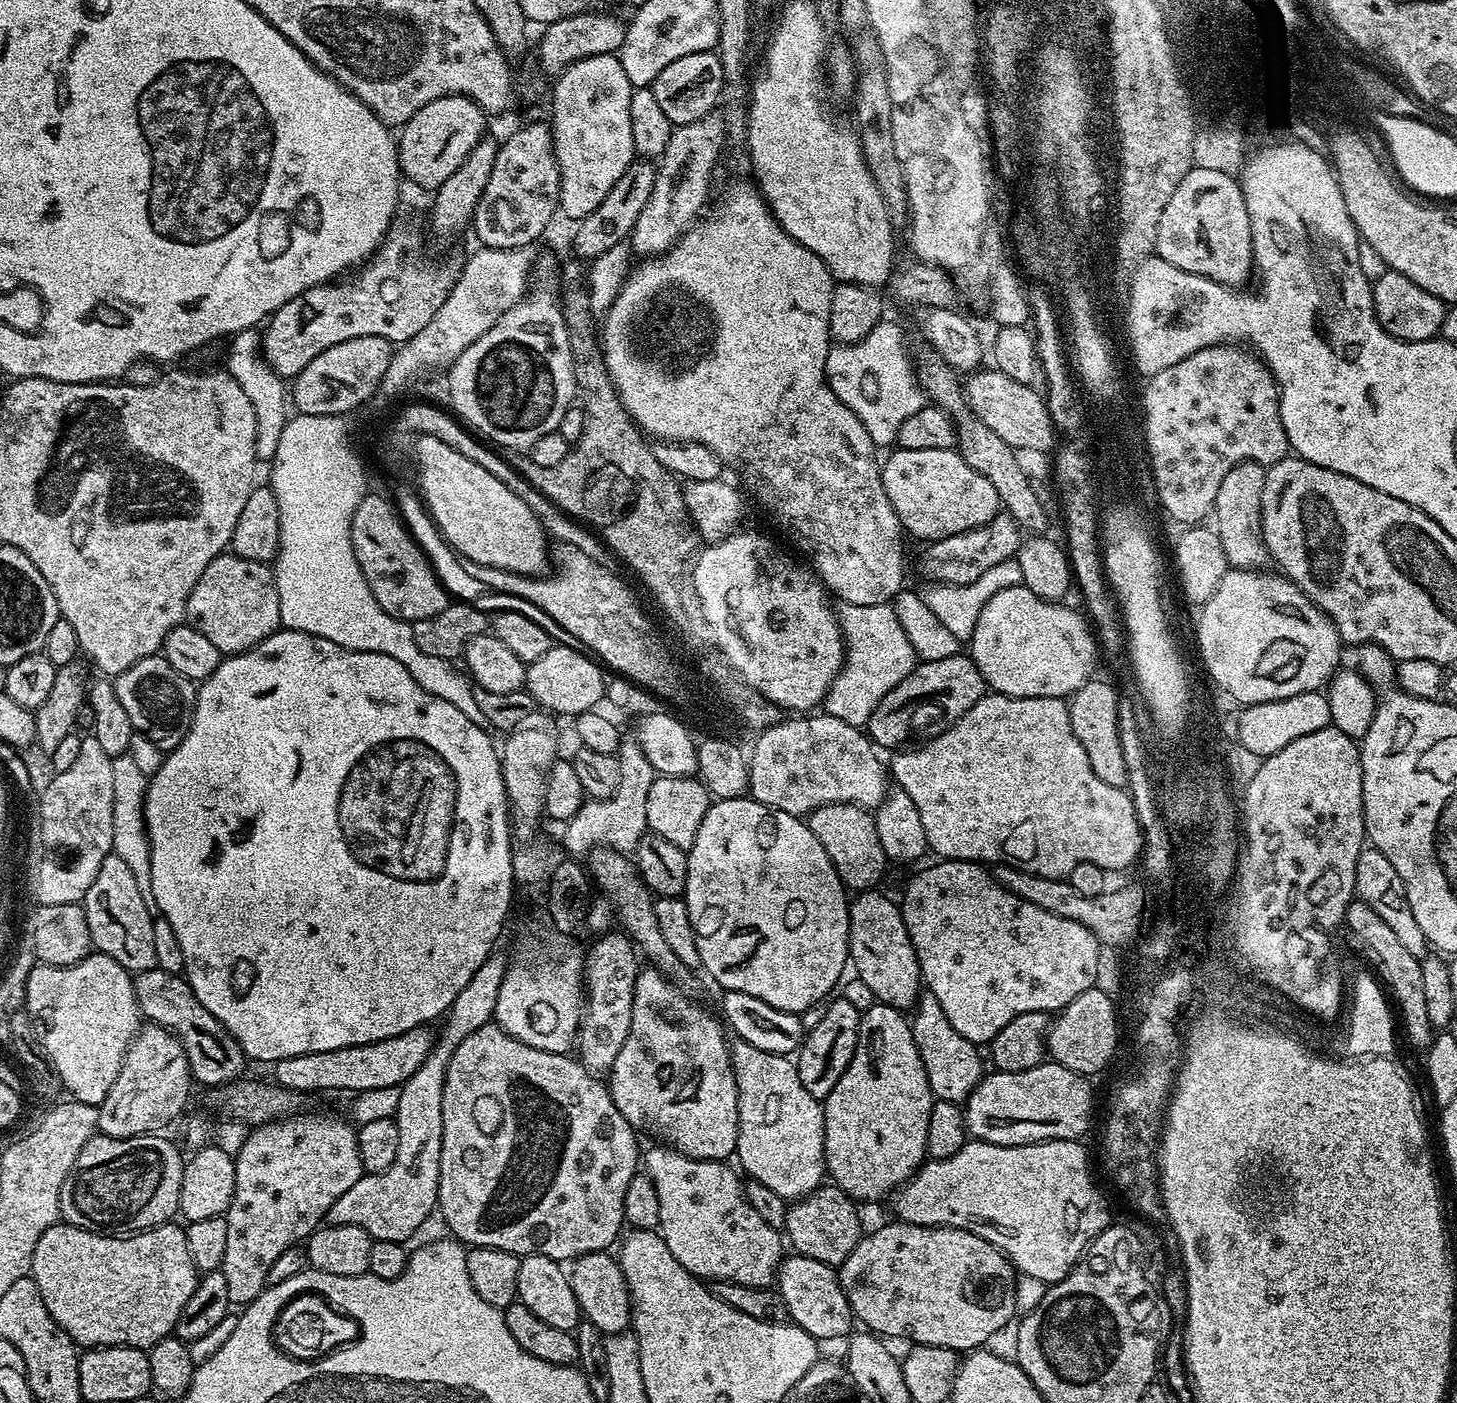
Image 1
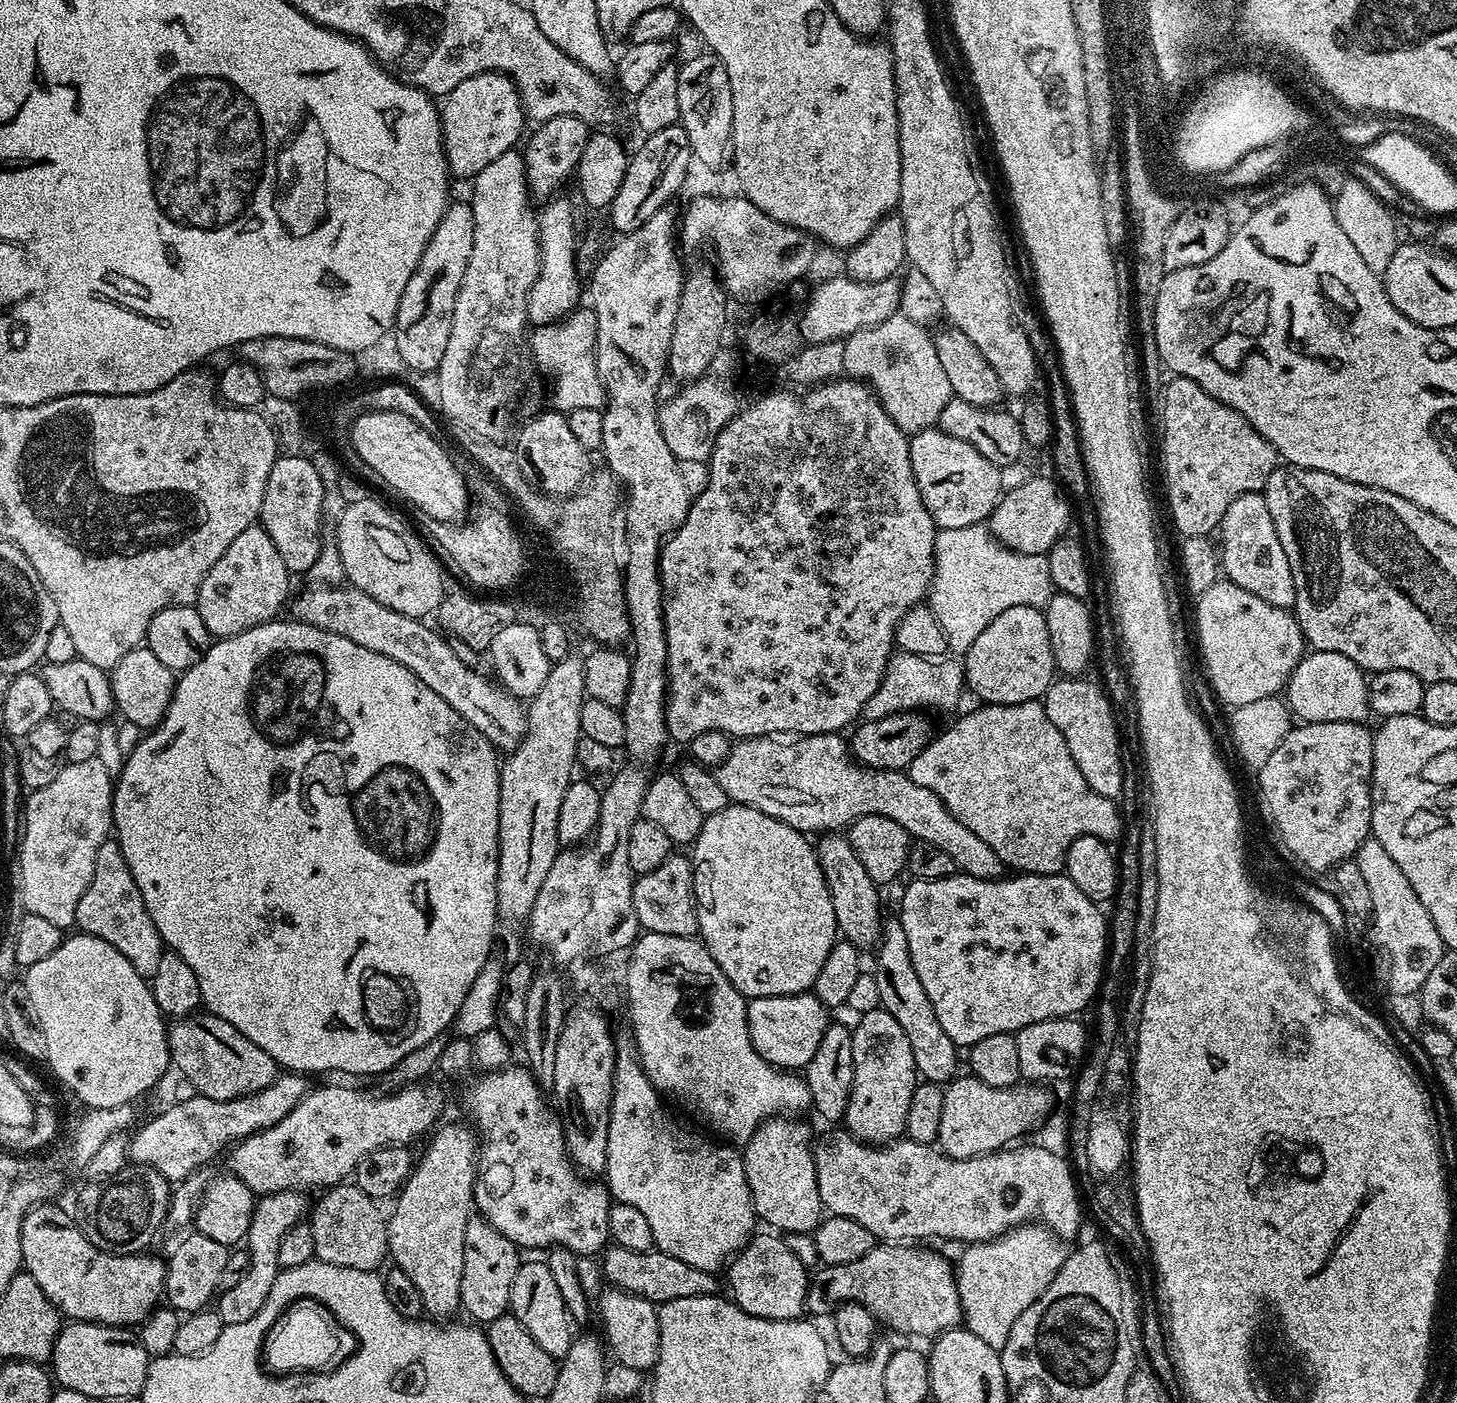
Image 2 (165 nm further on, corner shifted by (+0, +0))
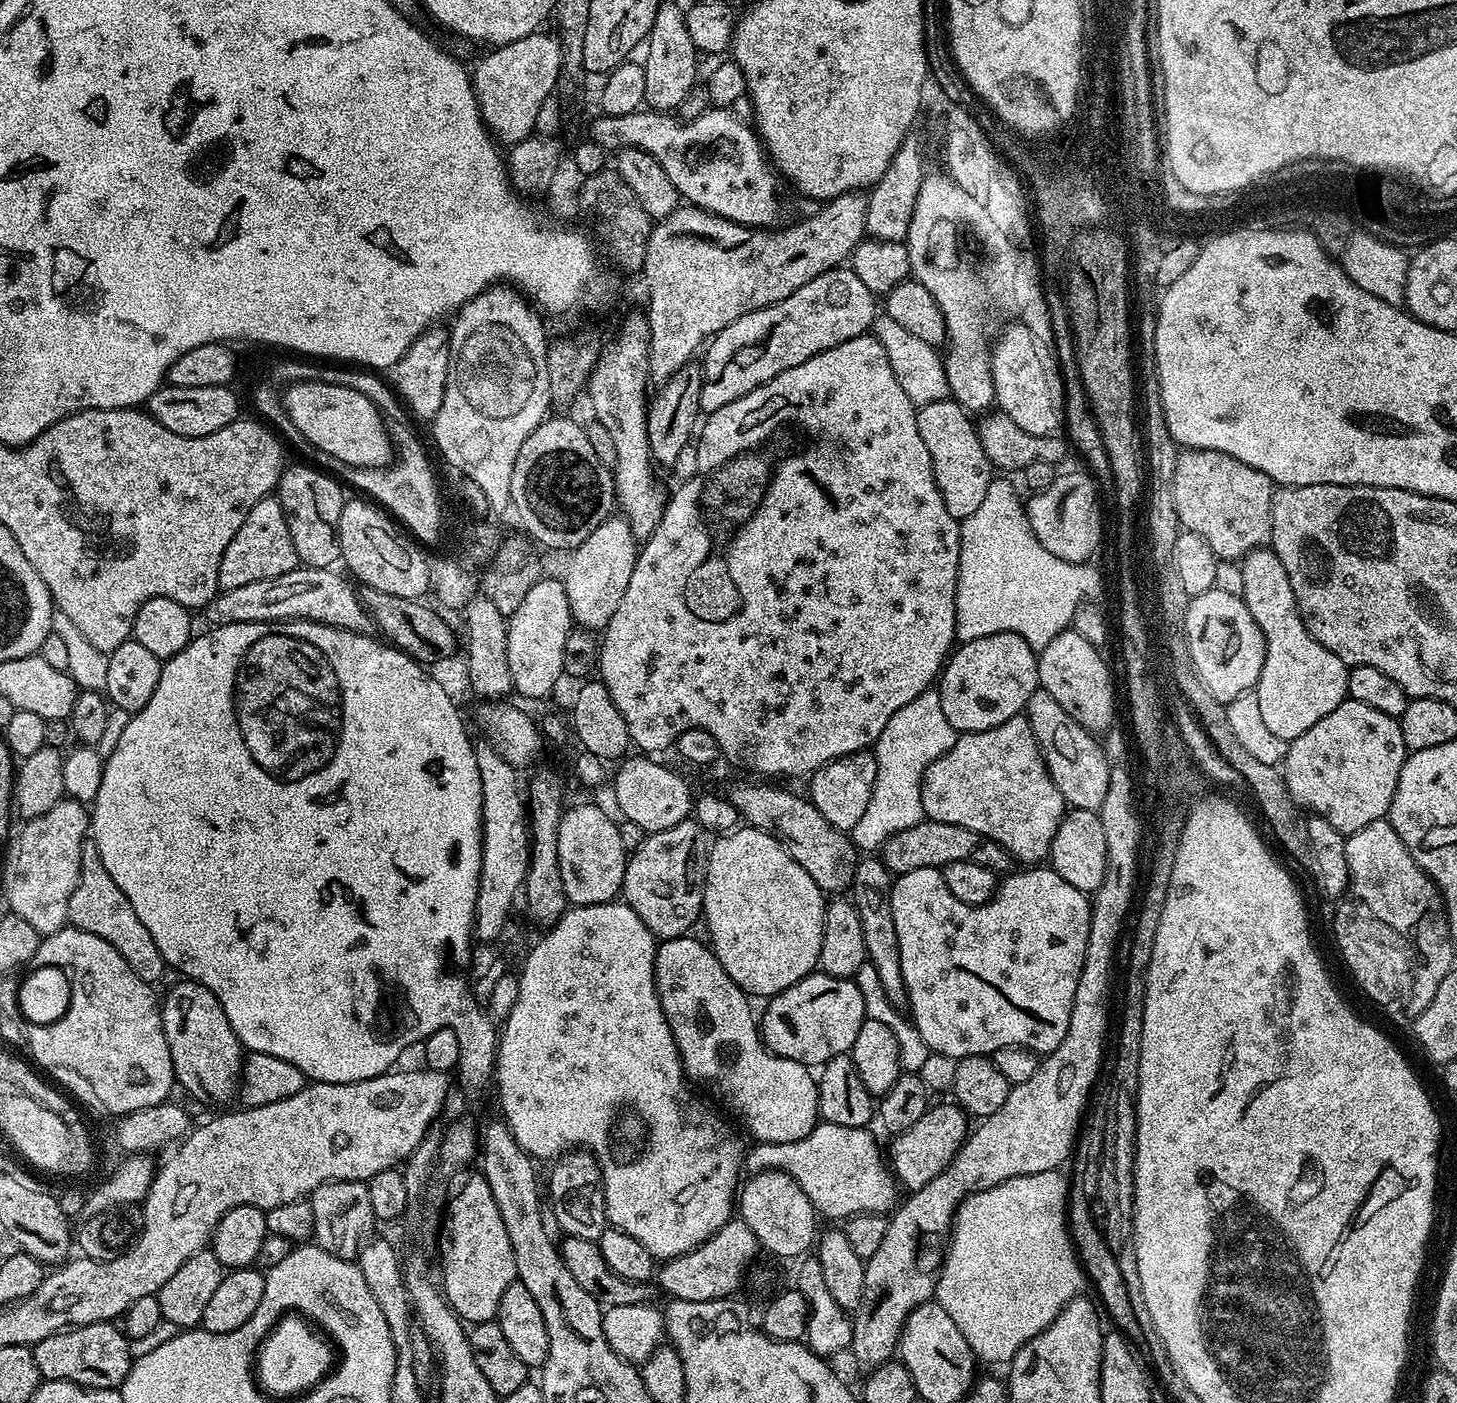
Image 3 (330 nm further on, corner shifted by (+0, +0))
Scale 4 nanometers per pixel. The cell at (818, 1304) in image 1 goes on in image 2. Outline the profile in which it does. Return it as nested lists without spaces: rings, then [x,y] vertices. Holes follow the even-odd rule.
[[[753,1235],[747,1246],[741,1252],[737,1252],[727,1265],[728,1288],[732,1291],[730,1299],[733,1304],[751,1316],[766,1318],[767,1320],[799,1320],[805,1315],[808,1303],[809,1269],[805,1268],[802,1262],[798,1262],[798,1258],[794,1254],[790,1254],[786,1242],[779,1235],[760,1235]]]

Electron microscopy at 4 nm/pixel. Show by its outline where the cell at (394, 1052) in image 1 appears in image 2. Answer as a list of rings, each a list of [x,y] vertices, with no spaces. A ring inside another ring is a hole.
[[[285,1071],[277,1075],[270,1086],[242,1098],[215,1100],[192,1094],[189,1100],[180,1100],[170,1105],[165,1112],[158,1113],[144,1125],[141,1123],[131,1133],[133,1136],[128,1140],[131,1163],[150,1166],[169,1182],[185,1180],[200,1170],[203,1164],[210,1163],[223,1148],[231,1149],[255,1132],[282,1122],[282,1118],[286,1118],[286,1114],[290,1114],[290,1110],[294,1110],[294,1106],[298,1106],[298,1102],[302,1102],[302,1098],[310,1091],[308,1080],[307,1075]]]

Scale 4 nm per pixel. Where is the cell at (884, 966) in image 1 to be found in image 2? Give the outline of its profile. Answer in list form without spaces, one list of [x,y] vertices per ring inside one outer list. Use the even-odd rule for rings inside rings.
[[[828,834],[821,844],[815,845],[816,856],[822,866],[822,874],[826,878],[826,886],[830,890],[830,898],[834,902],[834,918],[839,935],[861,950],[871,949],[879,941],[882,927],[880,916],[881,889],[866,874],[866,866],[858,862],[858,854],[850,846],[848,840],[840,834]]]

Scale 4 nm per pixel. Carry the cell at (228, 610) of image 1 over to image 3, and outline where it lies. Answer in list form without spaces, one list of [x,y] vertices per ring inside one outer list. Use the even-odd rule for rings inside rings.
[[[269,494],[260,499],[258,506],[254,506],[250,514],[246,514],[242,530],[238,530],[234,538],[230,538],[230,546],[226,546],[226,554],[222,554],[222,562],[218,566],[218,582],[224,590],[246,586],[250,582],[284,576],[299,564],[300,559],[294,550],[294,538],[290,538],[290,530],[286,526],[286,514],[279,499]]]

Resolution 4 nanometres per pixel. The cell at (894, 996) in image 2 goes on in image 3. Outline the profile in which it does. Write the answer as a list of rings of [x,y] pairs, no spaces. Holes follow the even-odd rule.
[[[868,854],[857,859],[854,878],[850,889],[852,905],[858,910],[858,918],[862,918],[862,938],[866,941],[867,963],[874,966],[882,986],[886,990],[886,998],[895,1008],[903,1009],[908,1002],[902,978],[902,958],[898,954],[898,933],[894,930],[894,914],[892,913],[892,882],[894,876],[889,872],[883,859]]]

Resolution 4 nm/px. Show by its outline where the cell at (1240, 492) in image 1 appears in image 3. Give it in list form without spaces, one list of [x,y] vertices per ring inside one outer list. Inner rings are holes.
[[[1271,547],[1254,549],[1244,557],[1239,568],[1239,595],[1264,635],[1262,674],[1254,689],[1258,698],[1259,723],[1266,725],[1270,734],[1291,741],[1298,738],[1298,734],[1306,734],[1308,724],[1304,722],[1319,722],[1345,700],[1349,665],[1330,654],[1330,650],[1326,650],[1326,646],[1318,643],[1306,630],[1300,611],[1296,609],[1290,574],[1286,574],[1286,566],[1282,566]],[[1292,720],[1304,721],[1292,728]]]

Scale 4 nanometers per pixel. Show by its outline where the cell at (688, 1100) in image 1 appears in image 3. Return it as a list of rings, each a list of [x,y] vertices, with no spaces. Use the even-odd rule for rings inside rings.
[[[685,934],[675,936],[672,940],[660,940],[656,946],[654,962],[656,993],[666,1014],[666,1022],[674,1034],[685,1077],[689,1081],[697,1080],[698,1083],[705,1084],[748,1127],[753,1141],[785,1144],[806,1138],[806,1134],[813,1132],[820,1120],[816,1089],[818,1080],[813,1069],[790,1058],[775,1056],[765,1048],[757,1013],[752,1013],[752,1008],[748,1005],[749,997],[732,981],[730,974],[722,970],[711,947],[703,939],[695,940],[694,937],[695,935]]]

